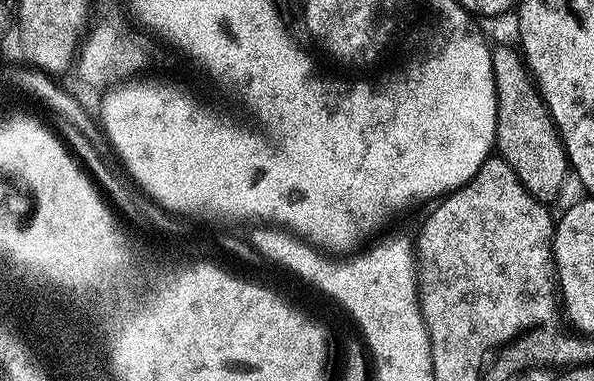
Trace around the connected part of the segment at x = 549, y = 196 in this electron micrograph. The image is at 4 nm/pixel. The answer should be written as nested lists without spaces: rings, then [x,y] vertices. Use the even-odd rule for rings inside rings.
[[[513,46],[493,50],[493,78],[496,79],[497,97],[495,148],[528,193],[542,204],[550,205],[559,197],[570,175],[566,149],[558,129],[519,50]]]

